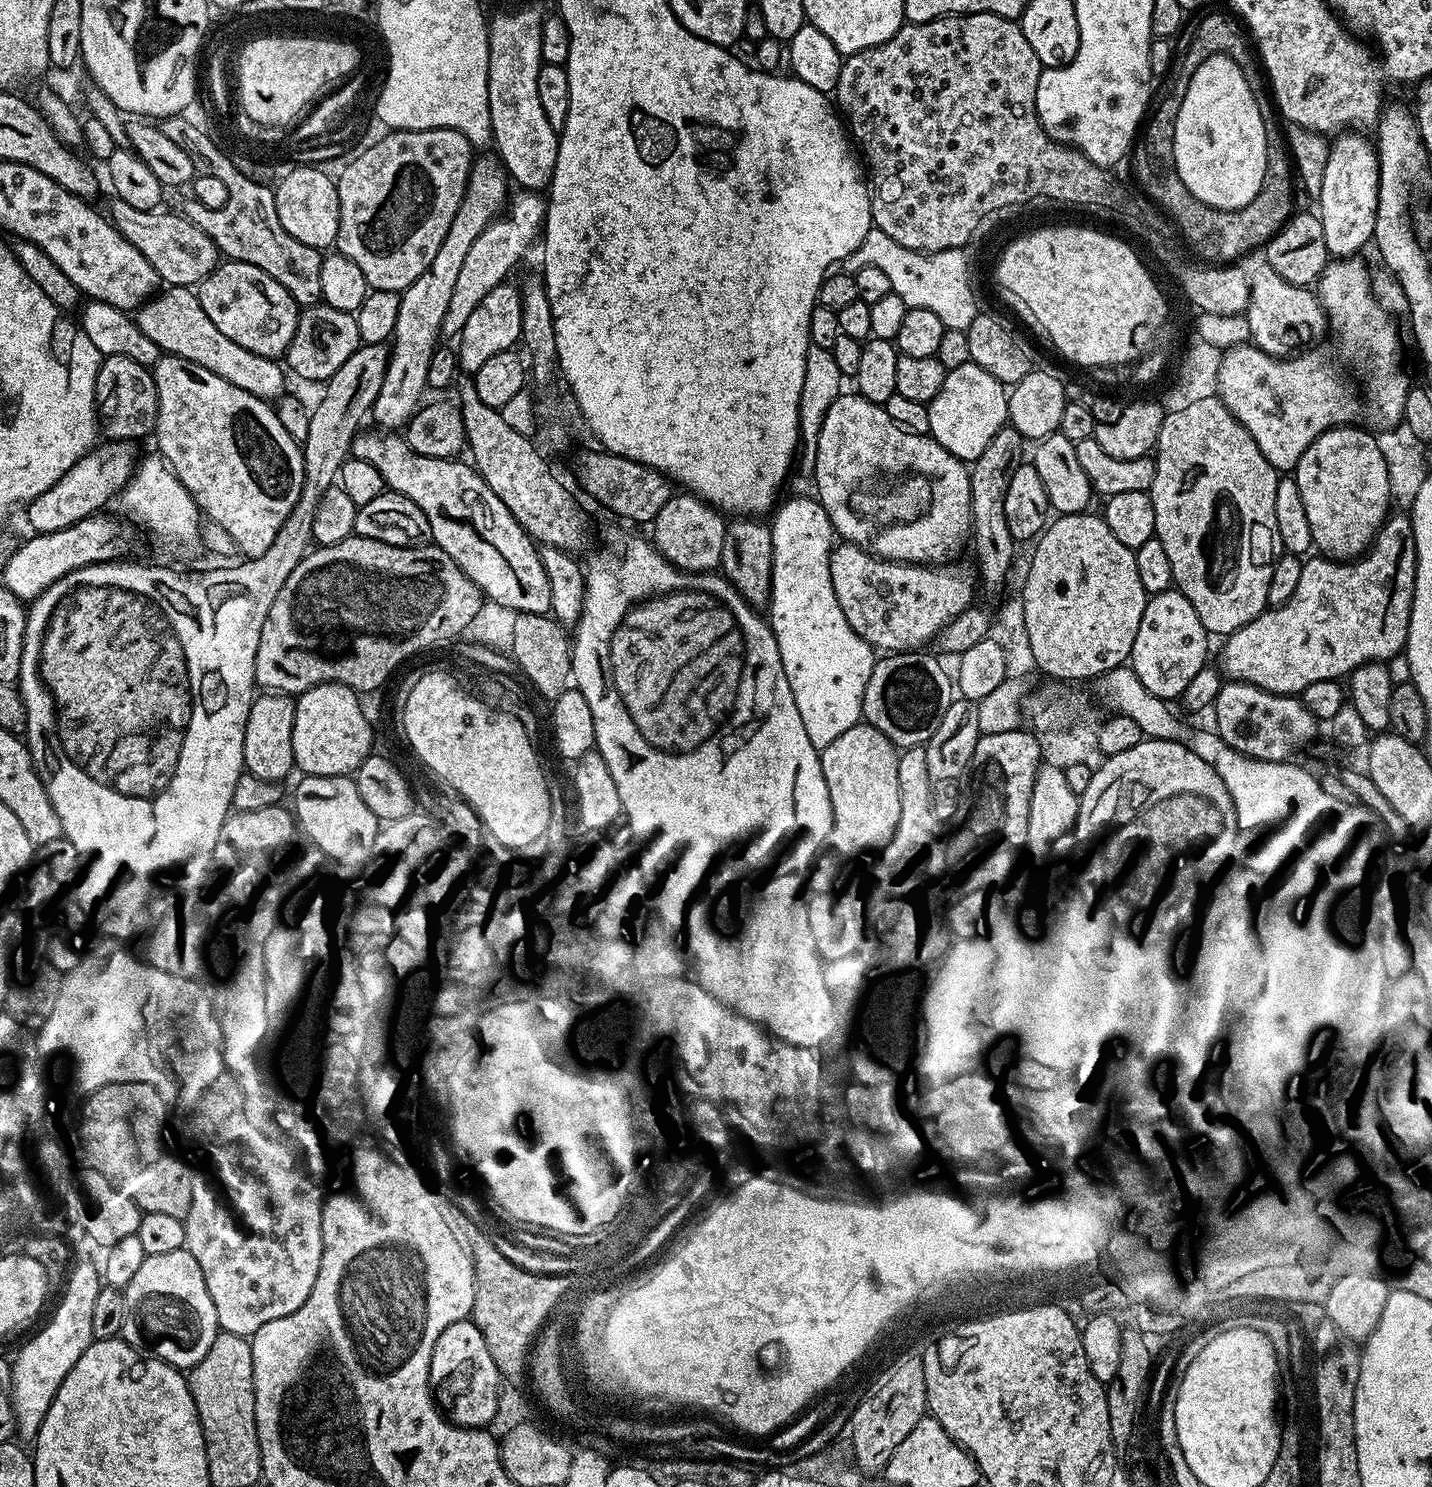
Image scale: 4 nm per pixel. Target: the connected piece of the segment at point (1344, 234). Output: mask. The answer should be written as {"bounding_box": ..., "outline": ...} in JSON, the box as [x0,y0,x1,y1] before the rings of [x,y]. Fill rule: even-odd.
{"bounding_box":[1318,130,1380,258],"outline":[[[1348,130],[1343,134],[1337,135],[1335,139],[1331,141],[1329,150],[1329,162],[1326,163],[1326,172],[1323,175],[1322,190],[1318,199],[1318,215],[1322,222],[1322,234],[1326,234],[1326,250],[1328,251],[1329,257],[1332,258],[1343,258],[1345,256],[1354,256],[1363,253],[1363,248],[1369,247],[1370,241],[1373,239],[1372,231],[1374,230],[1374,222],[1376,221],[1376,203],[1378,202],[1378,186],[1380,185],[1380,160],[1376,157],[1376,149],[1373,141],[1368,140],[1367,135],[1361,134],[1356,130]]]}

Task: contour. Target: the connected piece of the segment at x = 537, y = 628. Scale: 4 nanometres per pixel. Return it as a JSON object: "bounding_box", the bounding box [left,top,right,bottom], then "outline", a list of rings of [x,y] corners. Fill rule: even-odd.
{"bounding_box":[510,612,573,701],"outline":[[[517,612],[514,648],[510,656],[515,661],[518,672],[521,672],[545,696],[545,701],[557,700],[573,683],[570,632],[551,615]]]}

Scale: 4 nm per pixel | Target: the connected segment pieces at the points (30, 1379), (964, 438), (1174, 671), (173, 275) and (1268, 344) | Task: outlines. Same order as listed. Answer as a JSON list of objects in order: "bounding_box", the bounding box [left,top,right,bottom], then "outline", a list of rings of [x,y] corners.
[{"bounding_box":[12,1260,102,1438],"outline":[[[80,1260],[71,1265],[66,1276],[64,1297],[56,1308],[56,1313],[48,1320],[48,1325],[37,1336],[32,1336],[20,1348],[12,1366],[12,1409],[16,1415],[16,1432],[35,1438],[58,1386],[70,1374],[74,1362],[82,1358],[84,1351],[92,1345],[90,1318],[94,1318],[94,1301],[98,1299],[102,1287],[102,1272],[88,1260]]]},{"bounding_box":[928,363,1009,462],"outline":[[[974,363],[947,369],[942,390],[928,405],[930,435],[959,460],[971,462],[990,446],[990,438],[1008,424],[1009,389],[994,374],[986,374],[982,366]]]},{"bounding_box":[1130,590,1210,702],"outline":[[[1179,590],[1157,592],[1149,595],[1142,622],[1138,622],[1130,667],[1146,690],[1167,702],[1175,701],[1186,690],[1186,686],[1190,686],[1194,674],[1206,667],[1207,660],[1204,659],[1208,656],[1208,640],[1210,634],[1202,622],[1198,622],[1194,606],[1190,606]]]},{"bounding_box":[106,198,217,286],"outline":[[[115,198],[109,200],[106,207],[108,219],[142,253],[146,262],[154,266],[165,285],[196,286],[217,268],[216,243],[182,214],[176,213],[175,216],[165,210],[134,210],[134,206],[126,206],[126,202]]]},{"bounding_box":[1246,258,1328,357],"outline":[[[1257,258],[1252,265],[1247,265],[1250,298],[1246,309],[1249,322],[1251,343],[1266,353],[1267,356],[1289,357],[1303,349],[1311,340],[1325,335],[1328,318],[1320,304],[1320,298],[1311,287],[1291,284],[1286,278],[1278,278],[1274,270],[1263,258]]]}]

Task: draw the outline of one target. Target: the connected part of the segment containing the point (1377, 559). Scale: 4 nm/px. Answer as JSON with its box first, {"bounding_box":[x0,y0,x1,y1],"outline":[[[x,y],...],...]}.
{"bounding_box":[1219,515,1416,697],"outline":[[[1389,515],[1362,558],[1345,562],[1316,554],[1308,559],[1302,563],[1298,590],[1287,602],[1269,607],[1223,641],[1219,667],[1229,681],[1244,681],[1274,695],[1295,697],[1313,682],[1340,680],[1358,666],[1388,662],[1391,656],[1403,653],[1416,581],[1416,547],[1407,515]]]}

